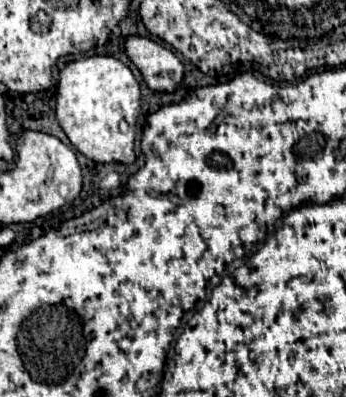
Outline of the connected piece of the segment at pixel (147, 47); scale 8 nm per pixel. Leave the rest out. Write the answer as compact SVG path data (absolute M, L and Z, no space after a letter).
M129 37L125 43L127 57L139 67L149 89L159 93L173 93L179 89L185 65L171 51L147 37Z

